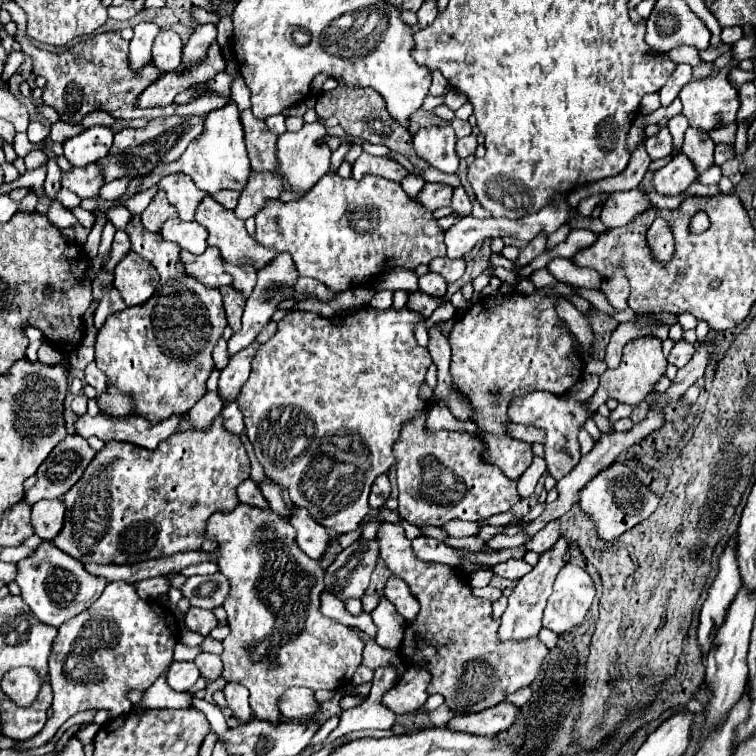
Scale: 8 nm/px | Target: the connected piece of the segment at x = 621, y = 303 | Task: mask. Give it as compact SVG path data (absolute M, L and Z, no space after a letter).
M616 268L614 274L608 276L608 278L602 282L600 290L606 294L608 302L610 302L618 312L626 310L626 306L628 306L628 294L630 294L630 284L628 284L628 278L626 278L626 274L624 274L624 268Z

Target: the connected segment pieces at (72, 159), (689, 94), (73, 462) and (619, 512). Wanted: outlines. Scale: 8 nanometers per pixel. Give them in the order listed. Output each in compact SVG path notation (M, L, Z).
M92 126L82 134L64 142L64 156L72 166L88 166L98 162L102 156L108 156L114 134L106 126Z
M724 70L714 78L692 80L686 84L680 92L680 100L684 104L682 114L688 118L690 126L706 132L720 124L734 122L740 108L738 92L726 80Z
M66 436L40 464L38 482L26 492L26 502L36 504L44 498L62 498L82 476L96 452L80 436Z
M614 462L610 468L606 468L596 478L592 478L580 492L580 508L594 522L598 538L606 542L618 538L622 532L646 520L658 508L658 502L660 498L654 492L650 492L646 486L642 486L642 482L628 466L618 462Z

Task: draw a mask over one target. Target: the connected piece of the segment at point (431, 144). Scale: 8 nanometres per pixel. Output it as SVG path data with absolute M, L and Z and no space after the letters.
M450 124L420 128L414 138L414 150L416 154L426 160L430 166L438 168L440 172L454 174L458 170L458 156L454 152L456 134Z

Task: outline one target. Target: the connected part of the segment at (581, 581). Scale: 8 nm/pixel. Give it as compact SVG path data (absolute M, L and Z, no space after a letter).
M566 564L544 608L542 626L556 634L570 632L588 614L594 594L596 588L590 574L576 564Z

